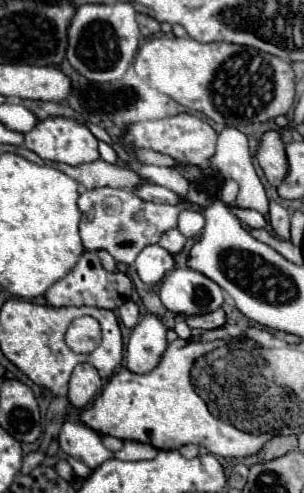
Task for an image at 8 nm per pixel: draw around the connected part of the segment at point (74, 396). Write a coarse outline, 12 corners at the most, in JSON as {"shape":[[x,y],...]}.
{"shape":[[78,364],[70,378],[68,398],[82,408],[102,386],[92,364]]}

